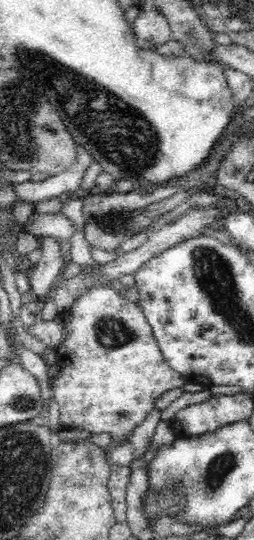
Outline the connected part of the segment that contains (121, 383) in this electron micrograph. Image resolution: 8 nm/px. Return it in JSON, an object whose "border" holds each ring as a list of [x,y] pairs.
{"border":[[[107,286],[86,291],[72,305],[70,315],[65,317],[65,332],[64,341],[54,349],[60,374],[50,382],[51,392],[59,405],[60,425],[62,429],[79,429],[90,434],[108,433],[112,436],[115,442],[104,449],[104,454],[111,465],[110,501],[116,521],[122,523],[127,518],[127,485],[131,469],[113,463],[110,453],[114,447],[130,439],[136,427],[155,408],[155,399],[170,389],[181,387],[186,381],[165,362],[140,303],[131,303],[124,292],[113,291]]]}

